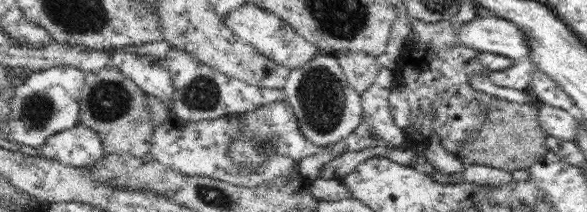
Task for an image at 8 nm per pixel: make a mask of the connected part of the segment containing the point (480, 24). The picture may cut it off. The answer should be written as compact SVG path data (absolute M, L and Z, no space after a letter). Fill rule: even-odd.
M478 17L466 21L459 28L457 37L468 48L506 56L515 63L529 56L523 32L505 18Z

